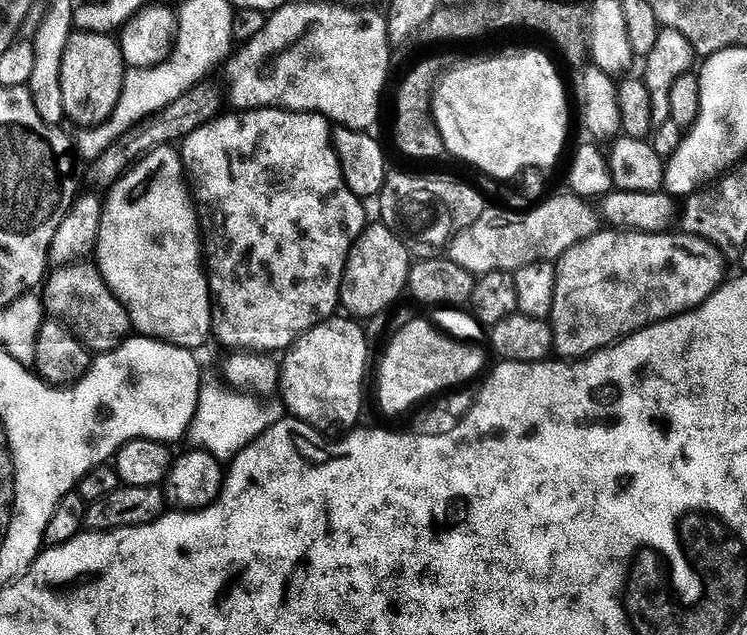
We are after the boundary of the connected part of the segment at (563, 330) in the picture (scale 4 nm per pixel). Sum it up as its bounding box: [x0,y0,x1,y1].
[550,230,726,362]

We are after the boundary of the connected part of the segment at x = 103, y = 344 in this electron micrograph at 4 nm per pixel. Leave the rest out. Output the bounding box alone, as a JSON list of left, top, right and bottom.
[42,266,130,354]

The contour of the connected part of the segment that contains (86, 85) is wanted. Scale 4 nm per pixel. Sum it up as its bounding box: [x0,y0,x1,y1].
[62,31,126,129]

